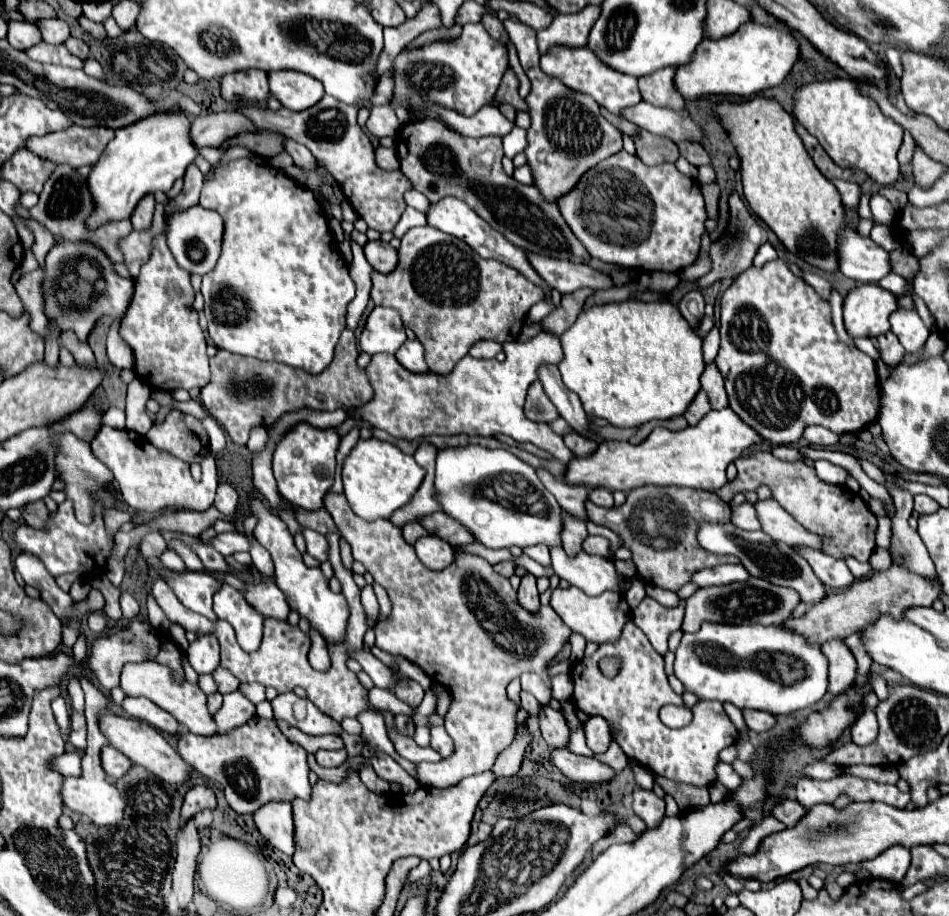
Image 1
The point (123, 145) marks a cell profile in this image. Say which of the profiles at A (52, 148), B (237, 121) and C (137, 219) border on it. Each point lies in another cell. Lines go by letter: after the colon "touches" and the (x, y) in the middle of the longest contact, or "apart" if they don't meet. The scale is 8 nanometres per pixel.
A: touches (105, 148)
B: touches (189, 135)
C: touches (139, 202)

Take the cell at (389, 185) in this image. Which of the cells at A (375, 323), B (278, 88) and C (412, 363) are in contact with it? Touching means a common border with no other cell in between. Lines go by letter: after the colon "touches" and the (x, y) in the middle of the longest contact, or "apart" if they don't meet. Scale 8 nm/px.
A: apart
B: touches (305, 108)
C: apart

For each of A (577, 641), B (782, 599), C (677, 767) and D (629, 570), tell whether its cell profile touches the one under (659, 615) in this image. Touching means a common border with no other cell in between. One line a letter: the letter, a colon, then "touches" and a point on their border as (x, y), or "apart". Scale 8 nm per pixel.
A: apart
B: touches (684, 614)
C: touches (647, 637)
D: apart

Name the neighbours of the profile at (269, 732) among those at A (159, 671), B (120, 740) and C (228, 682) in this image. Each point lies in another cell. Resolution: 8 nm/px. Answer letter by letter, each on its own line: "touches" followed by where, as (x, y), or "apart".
A: touches (199, 734)
B: touches (185, 760)
C: apart

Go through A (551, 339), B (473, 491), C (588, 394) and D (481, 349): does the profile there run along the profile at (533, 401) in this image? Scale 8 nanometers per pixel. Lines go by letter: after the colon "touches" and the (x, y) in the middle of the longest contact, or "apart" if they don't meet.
A: touches (523, 407)
B: apart
C: apart
D: apart

